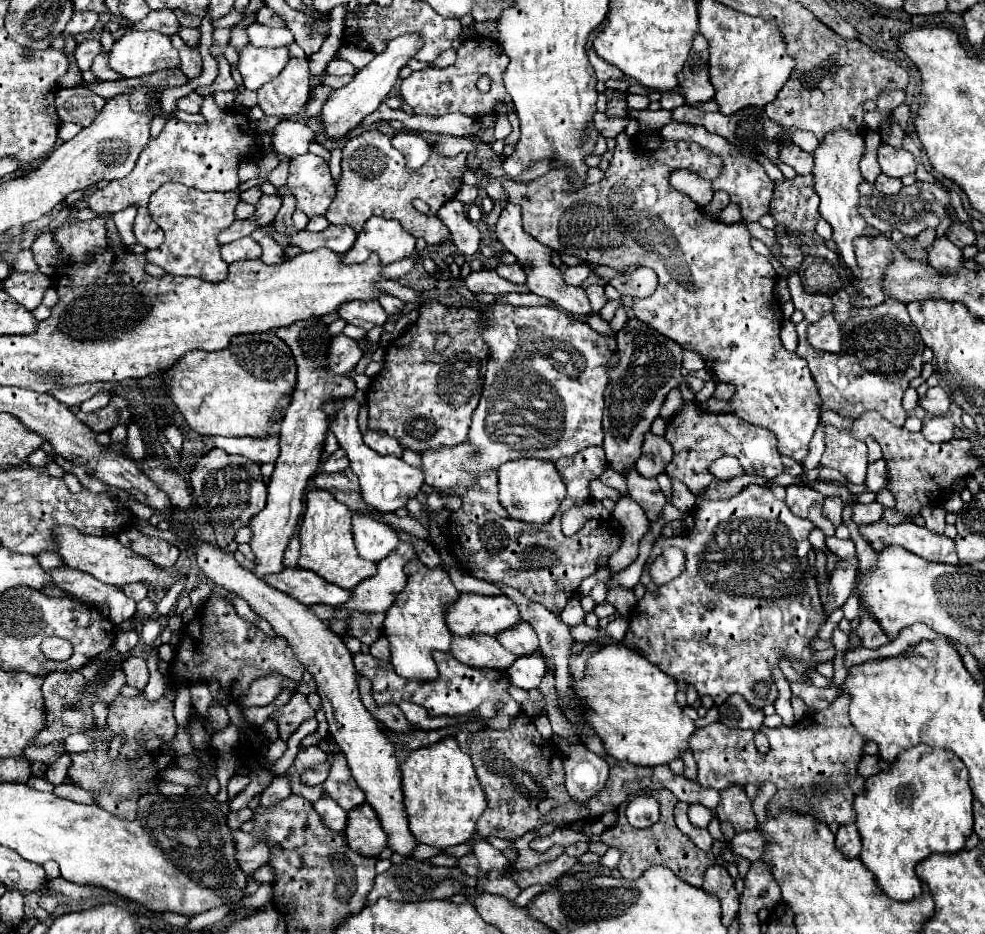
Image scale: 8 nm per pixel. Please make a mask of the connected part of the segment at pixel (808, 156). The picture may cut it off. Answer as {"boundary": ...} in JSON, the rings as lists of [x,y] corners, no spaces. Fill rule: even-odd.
{"boundary":[[[802,153],[802,155],[798,155],[798,157],[786,157],[786,159],[782,159],[786,165],[792,165],[794,169],[796,169],[796,173],[812,173],[812,163],[814,163],[814,157],[812,157],[812,153]]]}

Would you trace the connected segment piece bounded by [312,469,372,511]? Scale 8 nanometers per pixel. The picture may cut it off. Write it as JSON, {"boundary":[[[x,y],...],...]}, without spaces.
{"boundary":[[[346,469],[342,473],[332,473],[332,475],[318,473],[312,479],[312,485],[316,489],[330,491],[338,501],[348,505],[352,511],[356,511],[356,509],[372,509],[362,501],[360,489],[358,489],[358,477],[354,477],[354,473],[350,469]]]}

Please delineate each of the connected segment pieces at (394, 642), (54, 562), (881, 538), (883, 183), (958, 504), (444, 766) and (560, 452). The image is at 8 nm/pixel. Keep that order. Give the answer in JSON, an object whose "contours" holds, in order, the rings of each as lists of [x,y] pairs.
{"contours":[[[[416,563],[408,571],[408,583],[404,591],[396,597],[392,607],[386,611],[384,619],[384,635],[390,641],[392,651],[392,665],[396,673],[404,679],[418,679],[418,681],[434,681],[438,679],[438,667],[432,659],[434,651],[450,651],[452,633],[446,625],[444,613],[446,607],[456,603],[460,593],[454,589],[446,569],[430,569],[422,563]]],[[[42,552],[40,555],[36,556],[36,559],[44,570],[65,566],[58,554],[54,552]]],[[[876,521],[872,525],[860,527],[860,533],[876,551],[886,549],[886,545],[900,545],[926,561],[958,565],[954,539],[932,533],[930,529],[918,527],[916,523],[888,525],[884,521]]],[[[884,173],[878,175],[878,179],[876,179],[874,185],[876,185],[876,189],[878,189],[880,193],[884,193],[884,195],[896,195],[896,193],[902,189],[902,181],[900,181],[900,179],[886,177]]],[[[954,492],[948,495],[948,497],[946,497],[946,501],[942,503],[942,507],[944,507],[947,512],[960,512],[963,509],[963,501],[961,500],[959,493]]],[[[454,737],[416,749],[400,769],[410,831],[418,843],[444,849],[466,843],[476,835],[476,823],[486,809],[486,793],[474,773],[470,757],[462,753]]],[[[496,301],[482,313],[486,321],[484,341],[490,347],[490,359],[486,369],[484,391],[480,403],[472,415],[472,429],[468,431],[468,443],[474,445],[474,453],[462,463],[462,469],[472,477],[478,477],[490,469],[498,469],[506,461],[514,459],[544,459],[556,463],[562,457],[572,457],[592,445],[603,445],[604,391],[608,375],[604,365],[616,349],[616,339],[602,337],[588,327],[588,323],[568,317],[556,307],[512,307]]]]}

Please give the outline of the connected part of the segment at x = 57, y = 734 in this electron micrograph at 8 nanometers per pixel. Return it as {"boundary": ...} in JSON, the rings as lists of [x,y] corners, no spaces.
{"boundary":[[[90,659],[82,669],[70,673],[48,673],[44,677],[42,695],[44,695],[44,709],[46,709],[46,727],[38,731],[36,745],[50,745],[56,739],[66,739],[72,733],[84,733],[94,725],[92,705],[102,701],[110,705],[120,695],[120,689],[126,685],[126,675],[120,661]]]}

